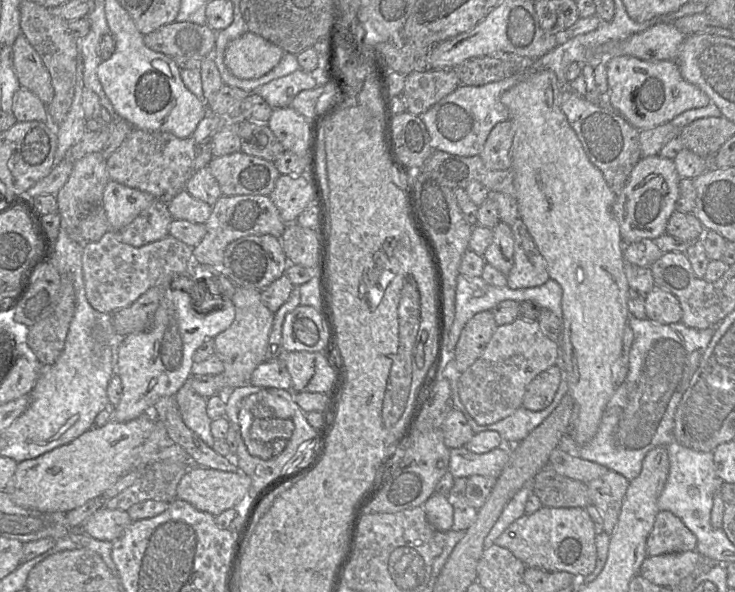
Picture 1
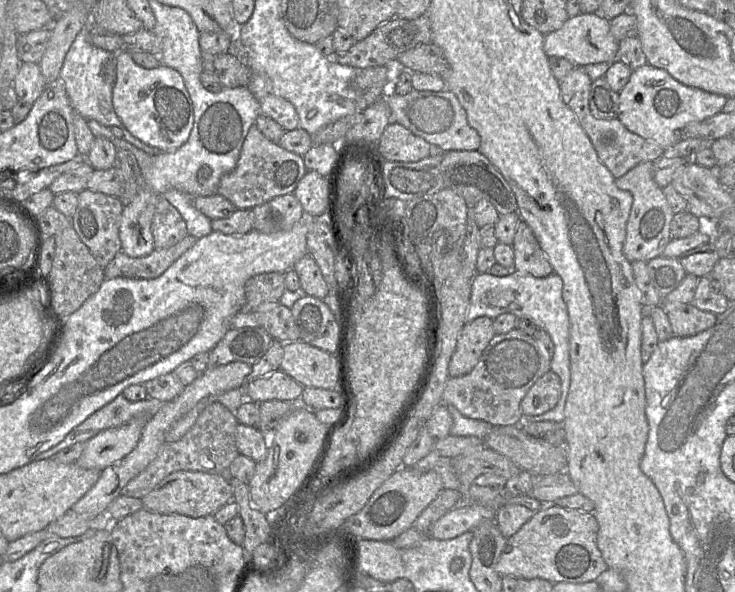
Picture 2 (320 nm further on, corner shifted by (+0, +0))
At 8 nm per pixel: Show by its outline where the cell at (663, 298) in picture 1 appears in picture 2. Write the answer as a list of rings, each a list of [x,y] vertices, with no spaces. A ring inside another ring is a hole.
[[[693,303],[674,305],[667,309],[674,336],[689,337],[705,331],[716,323],[716,314],[698,309]]]

